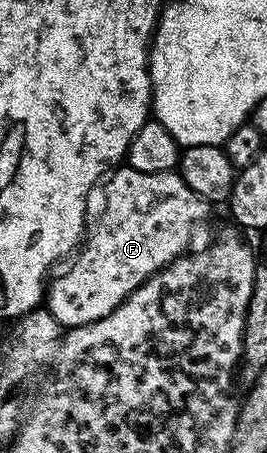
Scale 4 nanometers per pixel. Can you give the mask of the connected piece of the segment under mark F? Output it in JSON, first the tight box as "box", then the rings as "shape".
{"box":[44,167,211,329],"shape":[[[118,167],[113,170],[105,178],[106,185],[106,206],[102,209],[102,218],[98,221],[98,226],[89,230],[88,236],[85,238],[84,244],[77,250],[76,256],[69,262],[70,266],[59,275],[58,278],[51,280],[47,284],[44,294],[44,307],[52,315],[56,315],[56,319],[66,329],[75,329],[81,325],[92,323],[96,319],[104,319],[104,315],[111,313],[116,307],[120,307],[120,303],[124,298],[130,297],[132,291],[136,291],[149,277],[154,273],[158,273],[169,261],[175,261],[177,257],[182,256],[191,248],[190,245],[202,232],[206,229],[206,220],[210,217],[211,202],[202,198],[196,191],[192,191],[192,187],[188,187],[188,183],[184,183],[184,179],[176,171],[169,173],[145,173],[144,171],[136,171],[129,167]]]}

